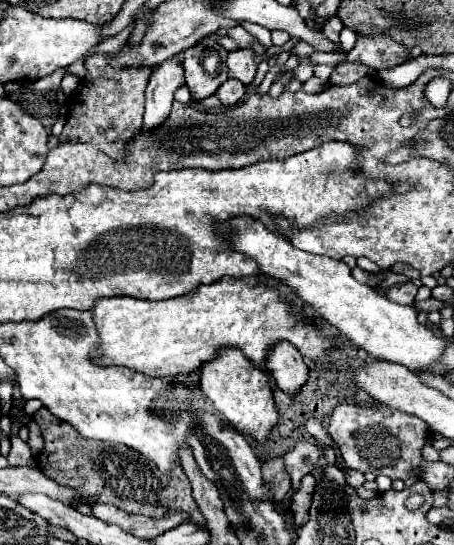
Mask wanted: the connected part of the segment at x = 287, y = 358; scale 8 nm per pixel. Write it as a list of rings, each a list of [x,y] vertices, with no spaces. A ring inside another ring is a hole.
[[[279,342],[269,352],[265,368],[271,372],[279,390],[289,396],[295,396],[309,378],[309,368],[303,362],[303,356],[289,342]]]

